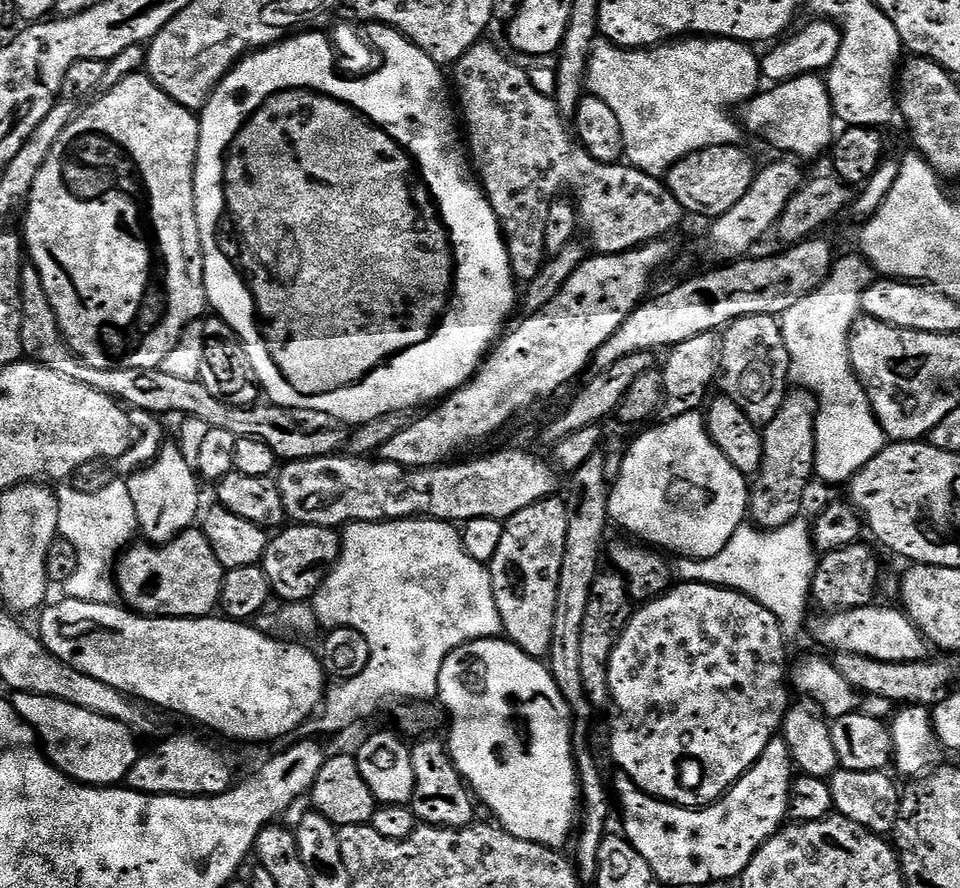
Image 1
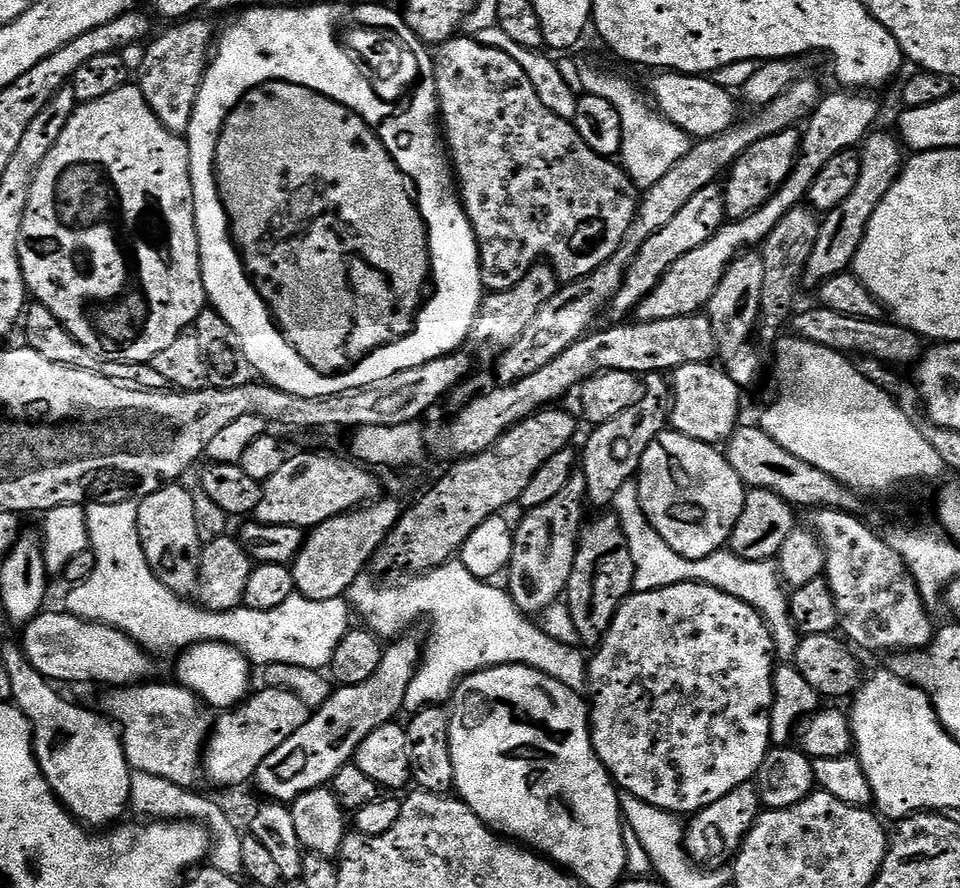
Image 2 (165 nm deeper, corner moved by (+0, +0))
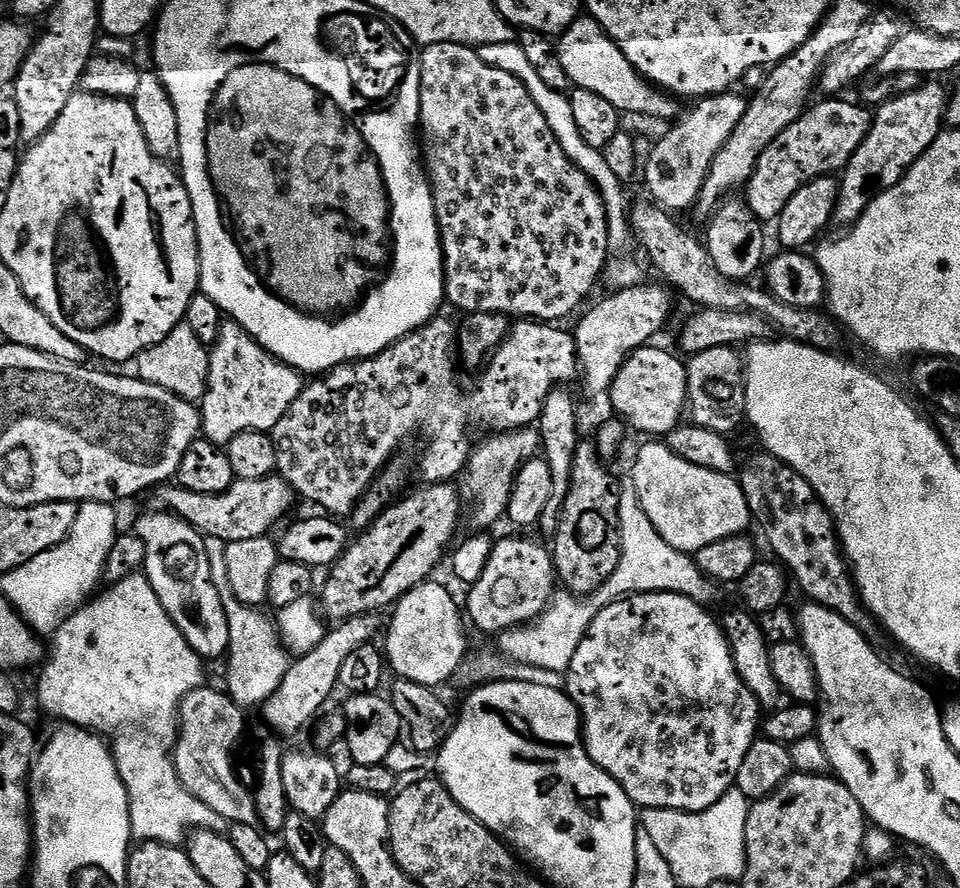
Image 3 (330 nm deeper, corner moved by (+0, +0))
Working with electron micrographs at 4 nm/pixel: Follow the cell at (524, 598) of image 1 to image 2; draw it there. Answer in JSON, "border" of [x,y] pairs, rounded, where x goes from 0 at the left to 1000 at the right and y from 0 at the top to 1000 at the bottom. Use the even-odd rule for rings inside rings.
{"border":[[[607,530],[597,532],[594,543],[581,561],[573,561],[569,570],[549,573],[535,595],[533,627],[527,641],[527,666],[547,691],[565,691],[589,670],[604,610],[604,597],[609,589],[610,543]]]}

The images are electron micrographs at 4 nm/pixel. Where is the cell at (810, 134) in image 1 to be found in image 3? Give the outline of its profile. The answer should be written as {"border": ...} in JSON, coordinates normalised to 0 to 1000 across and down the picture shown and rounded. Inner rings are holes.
{"border":[[[603,19],[595,30],[588,34],[583,44],[583,69],[597,98],[626,107],[650,131],[660,128],[700,137],[709,130],[707,114],[697,105],[676,95],[617,19]]]}

